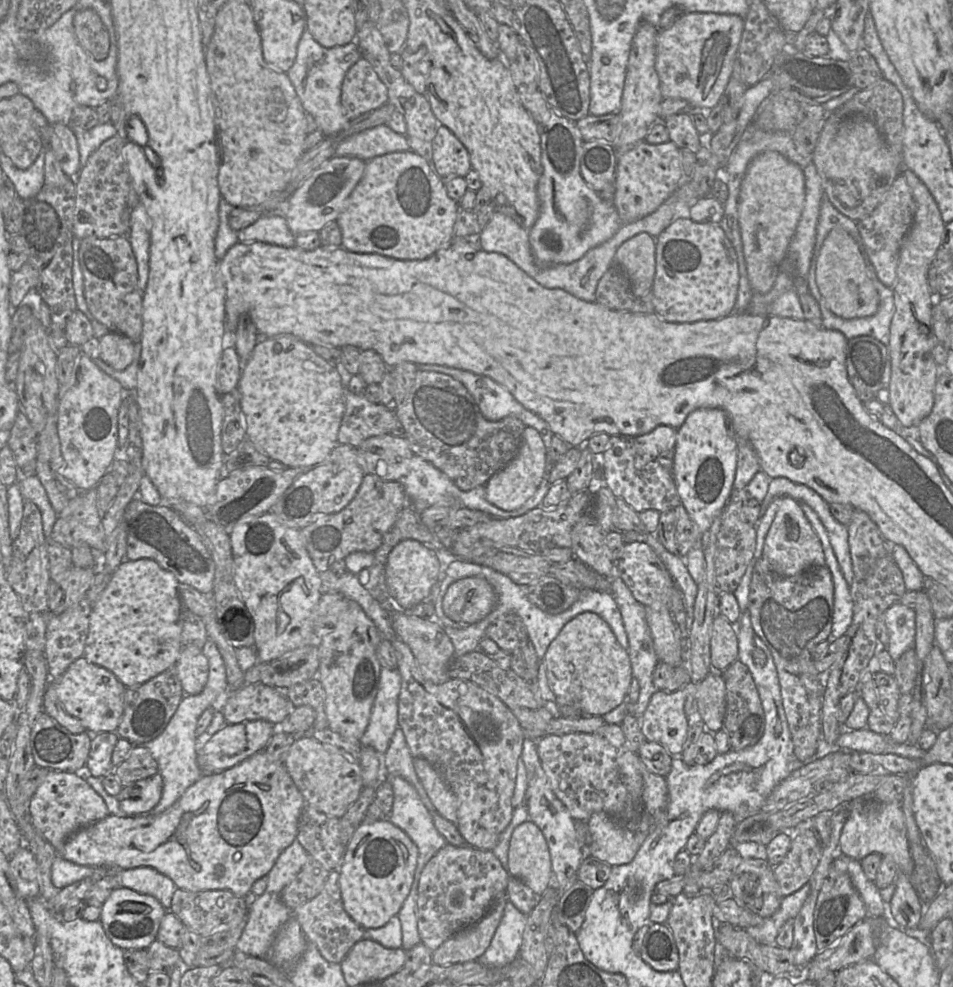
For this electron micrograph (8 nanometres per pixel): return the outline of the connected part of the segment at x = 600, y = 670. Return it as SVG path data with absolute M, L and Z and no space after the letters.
M582 612L566 623L556 638L550 643L544 657L541 660L544 661L548 683L556 696L556 704L575 705L580 709L580 715L603 716L605 713L608 713L625 701L628 690L630 689L630 684L632 681L632 667L628 651L619 644L609 625L594 612Z

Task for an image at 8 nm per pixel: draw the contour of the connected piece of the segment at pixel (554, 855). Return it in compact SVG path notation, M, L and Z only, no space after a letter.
M525 737L522 744L521 756L517 760L517 775L511 804L513 815L506 829L501 833L497 845L492 852L502 866L508 867L508 850L513 830L521 823L531 820L542 831L550 853L553 884L559 891L572 886L577 880L577 871L586 855L585 849L577 838L576 821L572 818L567 807L557 798L552 790L550 781L542 768L538 756L536 741Z

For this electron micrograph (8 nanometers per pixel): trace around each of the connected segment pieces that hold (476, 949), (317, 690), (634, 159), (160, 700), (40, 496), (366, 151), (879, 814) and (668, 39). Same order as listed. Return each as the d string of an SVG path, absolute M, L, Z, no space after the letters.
M506 895L499 897L480 921L447 939L433 951L432 962L436 965L451 965L478 960L491 943L507 901Z
M317 677L285 689L285 696L292 704L292 707L307 705L314 709L313 730L328 728L328 720L325 713L325 691Z
M645 140L618 155L615 175L615 205L624 224L638 221L655 212L684 181L680 149L672 141L650 144Z
M176 665L136 687L126 688L124 712L117 729L120 738L126 738L133 745L145 744L159 736L175 714L184 697Z
M35 474L22 475L17 483L23 499L30 500L40 510L43 533L49 540L58 514L53 509L45 488Z
M385 124L366 129L340 142L335 156L352 156L364 161L391 152L408 151L405 135L393 131Z
M854 799L845 805L845 809L838 810L849 811L840 835L839 853L858 861L871 853L890 856L899 872L911 876L914 861L910 853L905 817L900 802L882 803L875 799Z
M690 12L683 13L672 25L659 30L655 68L663 99L684 99L701 109L712 109L722 103L738 56L743 28L744 19L738 15Z

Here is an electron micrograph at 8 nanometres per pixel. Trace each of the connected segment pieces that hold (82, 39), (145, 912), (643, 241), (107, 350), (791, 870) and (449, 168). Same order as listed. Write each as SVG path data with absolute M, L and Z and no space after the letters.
M93 9L78 11L73 19L76 38L96 60L107 58L110 50L109 33Z
M121 886L102 905L100 921L112 943L125 950L147 949L157 939L160 922L167 910L152 895Z
M642 232L625 241L617 250L615 264L627 274L636 298L652 289L656 272L656 239Z
M109 332L100 339L100 358L115 370L127 368L134 355L134 342L124 334Z
M815 830L789 834L792 837L790 848L784 859L773 867L784 897L800 890L810 881L822 855L822 844Z
M439 125L433 140L431 164L441 178L465 177L472 169L469 152L461 141L444 125Z

